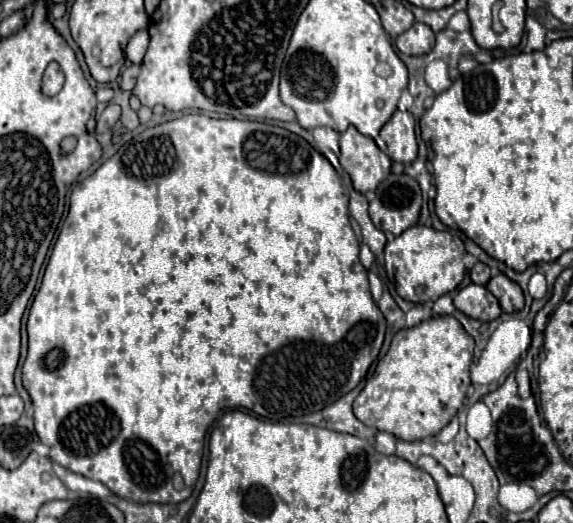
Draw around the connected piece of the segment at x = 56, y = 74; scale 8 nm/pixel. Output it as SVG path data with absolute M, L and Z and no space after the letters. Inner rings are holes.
M50 64L44 72L44 82L42 82L42 92L48 96L54 96L60 92L60 88L64 86L64 74L60 70L58 64Z

